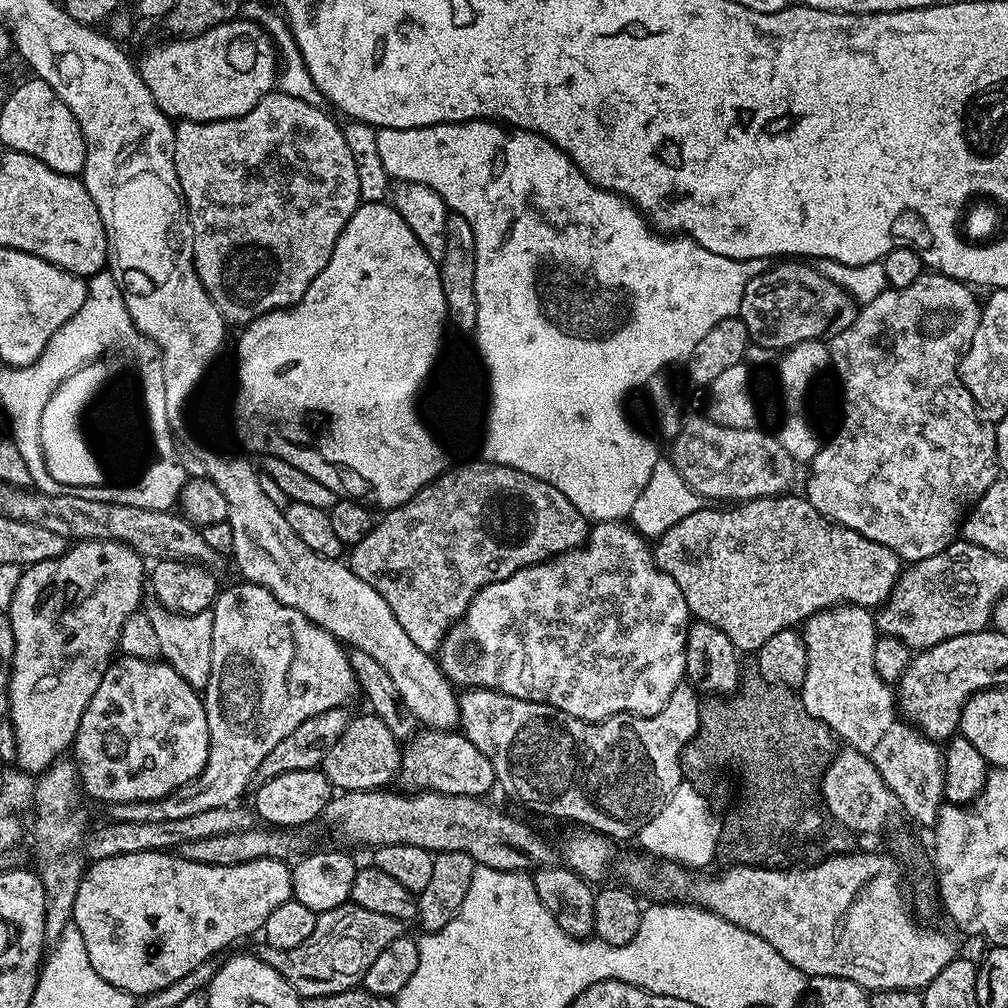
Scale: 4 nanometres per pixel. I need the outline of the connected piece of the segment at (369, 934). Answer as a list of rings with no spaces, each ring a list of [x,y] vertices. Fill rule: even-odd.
[[[349,902],[334,910],[319,913],[314,926],[314,934],[310,934],[310,938],[306,938],[306,942],[302,942],[302,946],[294,946],[294,950],[289,952],[264,946],[261,947],[262,950],[259,949],[258,955],[271,968],[278,970],[278,974],[282,974],[282,978],[286,978],[286,982],[290,982],[292,989],[301,998],[333,996],[357,987],[363,981],[366,970],[370,970],[374,958],[378,958],[378,954],[382,954],[382,950],[386,950],[386,946],[390,946],[390,942],[405,935],[405,932],[405,921],[386,918],[386,914],[374,914],[374,910],[366,910],[362,906]]]

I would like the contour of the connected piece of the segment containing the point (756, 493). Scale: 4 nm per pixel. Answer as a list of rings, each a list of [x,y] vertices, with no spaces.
[[[699,418],[681,427],[671,441],[672,465],[684,479],[684,485],[708,502],[743,502],[761,500],[763,496],[778,496],[789,491],[794,461],[780,445],[775,435],[767,436],[759,427],[727,429]]]

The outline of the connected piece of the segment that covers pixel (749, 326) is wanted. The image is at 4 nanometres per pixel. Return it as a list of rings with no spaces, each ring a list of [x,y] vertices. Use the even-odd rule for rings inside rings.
[[[780,262],[777,264],[780,264],[777,268],[769,267],[750,282],[746,282],[746,290],[742,294],[739,317],[744,320],[746,330],[756,344],[758,342],[764,348],[787,350],[793,348],[798,342],[827,341],[833,336],[842,334],[842,330],[852,325],[858,305],[850,293],[842,290],[842,286],[823,276],[811,263]]]

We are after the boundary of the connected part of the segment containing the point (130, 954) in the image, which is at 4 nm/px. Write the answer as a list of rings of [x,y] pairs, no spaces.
[[[139,852],[138,854],[118,854],[114,858],[102,858],[93,860],[84,869],[84,877],[78,886],[78,898],[74,898],[74,910],[72,911],[72,923],[82,934],[82,942],[86,942],[86,954],[90,954],[90,966],[98,970],[106,982],[110,982],[115,988],[130,993],[133,998],[151,996],[153,992],[170,986],[170,982],[178,982],[185,974],[190,974],[198,962],[206,962],[219,957],[223,948],[231,946],[235,940],[243,936],[252,936],[263,929],[266,918],[270,918],[273,910],[278,910],[288,900],[293,899],[292,894],[292,869],[285,861],[262,858],[254,862],[238,862],[234,866],[206,866],[206,862],[190,862],[178,854],[167,852]]]

